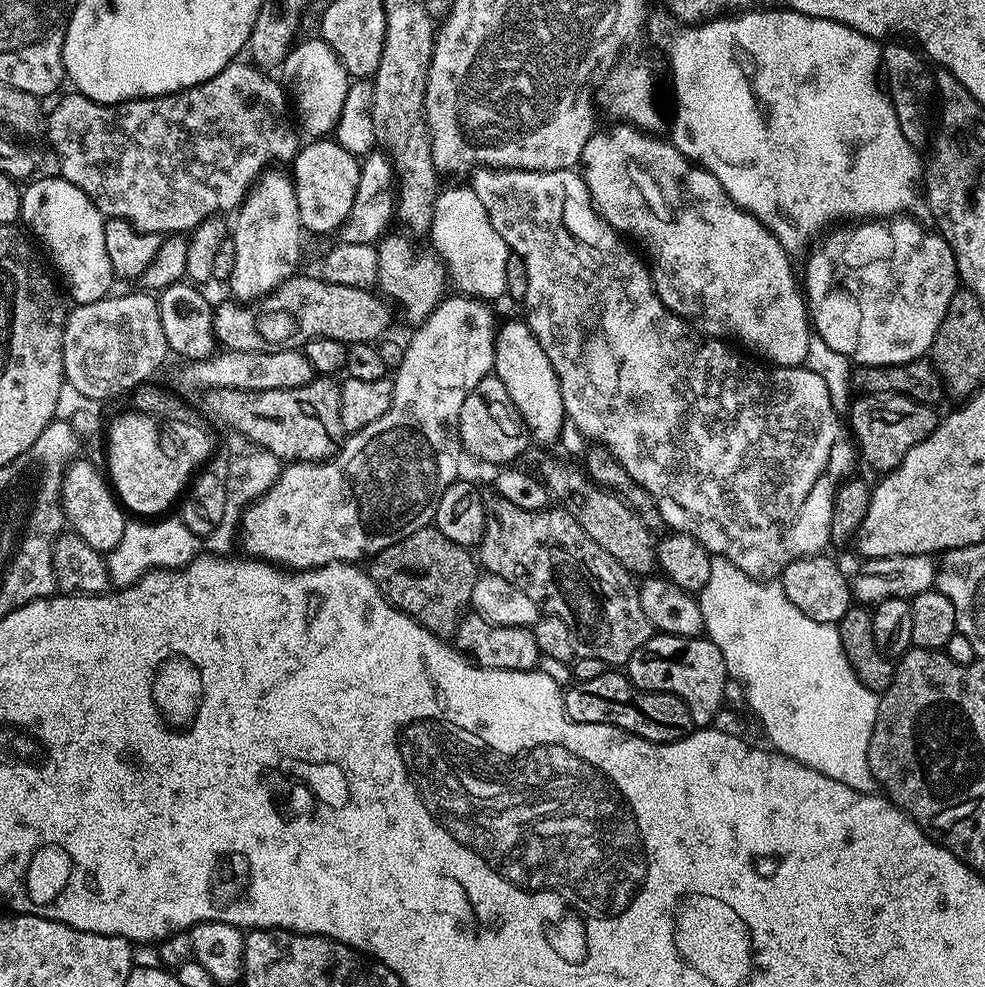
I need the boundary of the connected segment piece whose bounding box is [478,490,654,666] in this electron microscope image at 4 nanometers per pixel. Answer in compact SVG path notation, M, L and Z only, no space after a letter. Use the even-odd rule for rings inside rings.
M495 490L485 491L483 498L486 524L478 545L478 560L482 565L483 571L485 573L492 573L497 575L498 578L504 578L508 582L513 583L524 594L529 595L547 615L557 616L562 622L566 622L566 626L572 631L574 637L573 650L576 656L598 658L605 666L627 665L630 654L634 654L634 650L638 650L638 646L642 646L642 642L646 642L654 634L652 623L648 621L646 614L642 614L642 602L638 602L638 594L636 593L638 587L637 581L633 579L625 568L618 566L618 562L614 562L614 558L610 558L610 554L606 554L606 550L602 550L602 546L598 546L598 542L591 540L586 534L586 530L582 530L582 526L578 526L578 522L569 512L564 511L563 507L552 506L543 512L522 510L522 506L514 506L514 502L506 502L506 498L502 498Z

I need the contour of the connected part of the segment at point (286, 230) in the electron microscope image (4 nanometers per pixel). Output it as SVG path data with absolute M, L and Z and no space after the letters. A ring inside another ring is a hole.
M265 170L248 191L240 207L235 209L234 217L230 224L230 247L234 254L234 270L226 281L231 295L240 302L255 302L263 296L275 290L281 282L293 275L296 264L296 255L300 252L300 215L298 214L298 202L296 190L287 175L282 176L278 170Z

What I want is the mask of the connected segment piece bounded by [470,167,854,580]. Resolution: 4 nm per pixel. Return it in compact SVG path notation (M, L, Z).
M478 168L471 173L470 187L474 190L474 194L478 194L478 199L482 201L482 206L486 206L486 214L490 214L490 222L494 226L494 230L498 230L498 234L502 234L502 238L508 244L509 249L518 258L522 258L522 262L526 268L526 294L522 301L522 307L528 311L526 315L526 323L530 331L534 334L534 338L538 338L538 342L542 346L542 350L546 350L546 358L550 358L550 366L554 366L554 374L558 378L558 386L562 390L562 402L564 403L565 417L581 432L584 436L589 436L589 441L605 444L607 448L614 454L614 458L618 458L618 462L622 462L622 466L626 466L626 470L630 474L630 478L634 478L634 482L641 484L649 494L654 498L654 502L658 506L658 510L662 514L665 525L669 529L677 532L685 532L694 537L698 542L702 542L702 546L706 551L712 553L713 556L721 556L730 562L734 562L734 566L738 566L738 570L742 570L746 574L750 574L755 580L771 580L779 577L786 566L790 566L790 562L800 560L804 556L814 556L825 551L824 548L830 544L832 531L830 530L830 518L832 517L832 502L836 497L838 485L849 475L848 467L852 464L852 452L854 456L853 445L844 438L846 436L846 428L836 417L837 405L830 398L830 390L826 386L826 382L818 374L814 374L807 366L797 366L795 368L782 368L779 366L765 366L763 363L757 362L755 359L747 360L744 356L739 356L735 352L735 347L729 346L725 341L719 338L709 338L696 331L691 324L682 316L676 316L670 311L662 301L658 298L656 288L652 285L652 274L649 265L645 263L639 255L635 256L622 239L621 233L617 232L607 224L596 207L592 204L592 199L588 193L588 187L584 185L584 177L579 171L571 168L563 168L562 170L554 170L553 172L523 172L520 168Z

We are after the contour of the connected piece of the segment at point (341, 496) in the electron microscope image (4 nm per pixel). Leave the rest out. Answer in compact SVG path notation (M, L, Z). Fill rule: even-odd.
M452 294L440 301L438 307L418 325L413 331L416 333L403 345L404 357L401 365L394 371L394 379L392 380L390 410L386 410L386 414L382 414L382 418L378 418L378 422L370 422L370 426L362 426L362 430L351 433L341 443L339 451L331 459L319 463L289 463L284 468L286 469L285 472L283 469L277 475L275 482L270 485L267 492L243 509L238 521L238 544L240 540L241 546L244 547L243 555L245 557L267 560L269 564L277 565L285 570L321 568L327 564L343 564L345 562L364 562L376 556L382 550L394 546L394 542L429 527L435 521L436 504L440 500L440 496L461 475L460 456L462 457L462 449L456 423L458 422L458 414L462 410L462 402L466 402L466 394L470 394L470 390L474 390L474 386L478 386L478 382L493 371L492 363L494 362L498 320L492 317L492 312L488 308L491 307L485 301L463 294Z

